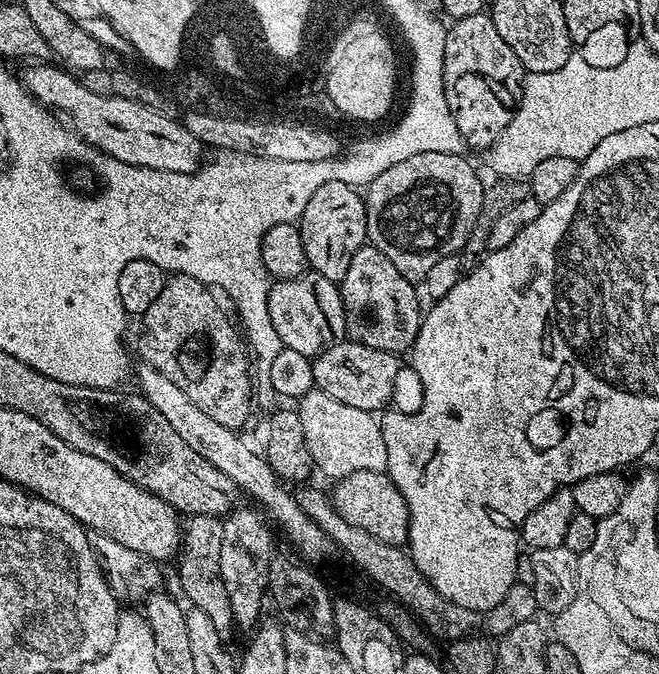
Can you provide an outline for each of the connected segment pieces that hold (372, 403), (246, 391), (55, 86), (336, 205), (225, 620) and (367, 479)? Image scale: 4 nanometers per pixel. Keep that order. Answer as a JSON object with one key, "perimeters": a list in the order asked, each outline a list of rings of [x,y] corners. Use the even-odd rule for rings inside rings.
{"perimeters":[[[[345,338],[325,348],[312,360],[315,387],[330,394],[330,398],[338,398],[338,402],[346,402],[346,406],[380,414],[391,405],[388,403],[396,392],[400,360],[401,357],[397,353],[374,350],[374,346],[366,346],[359,344],[357,340]]],[[[187,272],[169,275],[162,286],[162,294],[154,298],[150,310],[146,310],[142,317],[144,333],[140,336],[140,348],[147,364],[166,374],[166,378],[170,378],[178,390],[183,390],[198,410],[210,414],[210,418],[214,418],[214,422],[222,422],[222,426],[240,430],[254,409],[254,376],[251,371],[248,373],[250,352],[241,333],[240,336],[236,333],[231,318],[220,309],[215,295],[217,293],[209,285]]],[[[52,62],[37,63],[34,66],[37,68],[24,74],[24,85],[41,104],[67,117],[75,131],[91,147],[103,152],[105,156],[113,156],[115,160],[135,164],[138,168],[194,172],[201,167],[200,155],[206,152],[205,145],[179,119],[167,116],[167,111],[139,104],[130,98],[94,94],[86,88],[83,79],[76,77],[75,80],[70,73],[54,65]]],[[[326,182],[314,190],[298,221],[308,268],[337,282],[343,280],[346,270],[350,270],[350,258],[365,247],[368,238],[364,196],[356,192],[359,191],[346,182]]],[[[198,515],[191,517],[190,528],[184,534],[184,547],[180,556],[178,576],[183,592],[195,609],[203,611],[210,617],[222,634],[234,626],[232,607],[230,606],[229,592],[220,576],[222,543],[225,538],[225,521],[218,516]]],[[[358,470],[358,474],[350,474],[345,480],[335,481],[334,488],[334,507],[336,512],[342,514],[342,518],[346,518],[346,522],[374,534],[378,542],[407,545],[408,523],[412,519],[408,513],[406,498],[402,498],[398,486],[394,486],[387,471]]]]}

